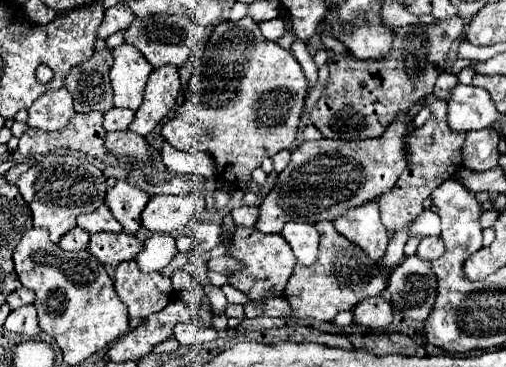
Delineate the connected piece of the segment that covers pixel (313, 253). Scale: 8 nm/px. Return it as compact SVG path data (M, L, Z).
M287 223L281 235L303 265L315 263L319 255L319 231L313 223Z

